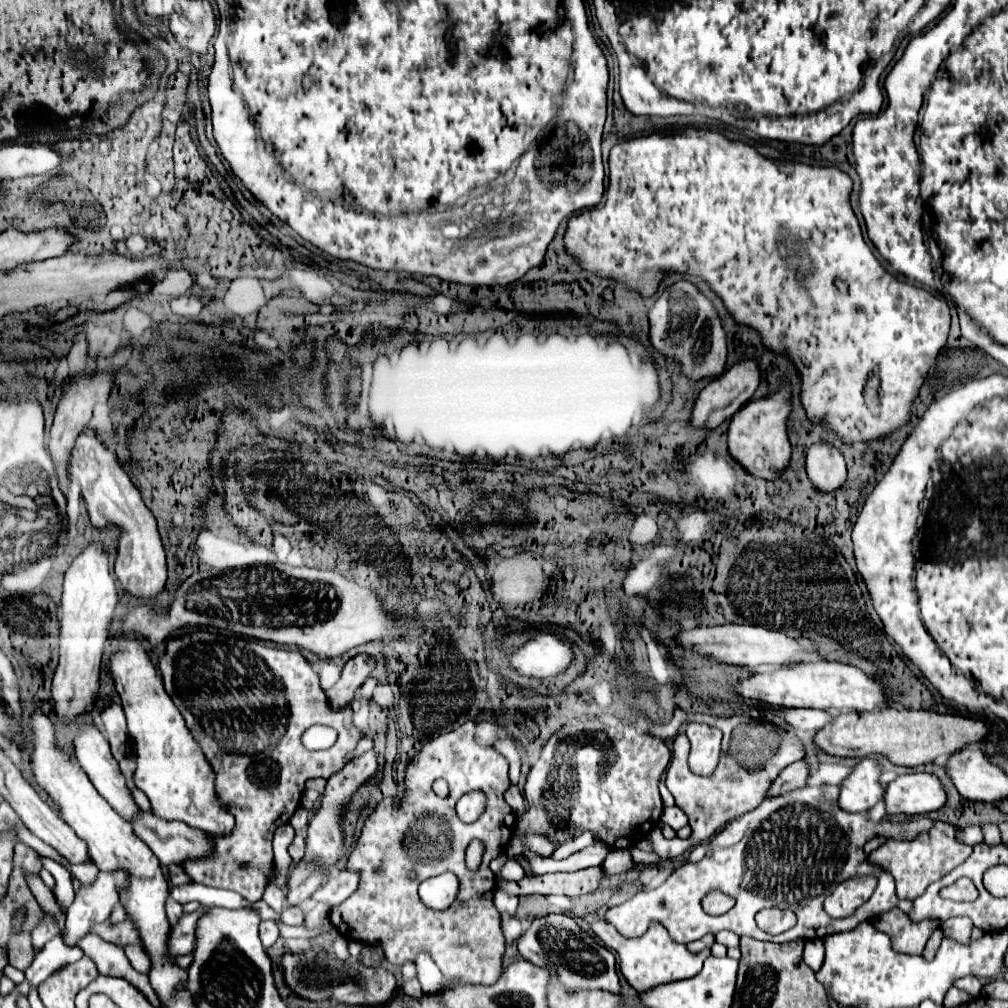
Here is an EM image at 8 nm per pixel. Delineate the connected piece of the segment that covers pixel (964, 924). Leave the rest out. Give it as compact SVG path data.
M950 918L946 922L942 922L942 932L946 936L954 936L954 940L960 940L962 944L970 942L970 932L972 932L974 924L970 918Z

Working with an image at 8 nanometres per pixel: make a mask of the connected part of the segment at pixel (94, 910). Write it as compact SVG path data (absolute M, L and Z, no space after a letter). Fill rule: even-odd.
M124 870L98 872L94 884L84 884L74 896L72 906L66 912L66 936L64 942L74 946L76 940L88 934L92 924L110 918L114 906L120 902L120 890L128 888L130 878Z

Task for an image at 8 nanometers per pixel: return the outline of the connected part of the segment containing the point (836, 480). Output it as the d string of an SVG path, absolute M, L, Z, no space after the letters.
M818 440L808 448L806 472L812 484L824 492L832 492L846 482L844 456L828 440Z

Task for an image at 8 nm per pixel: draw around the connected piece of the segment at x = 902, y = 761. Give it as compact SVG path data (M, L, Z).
M884 708L882 712L848 712L838 714L834 720L824 726L814 742L820 750L832 756L850 756L850 758L866 758L870 754L884 754L896 766L922 766L934 762L938 756L952 756L956 750L962 750L974 742L982 742L988 736L988 726L982 720L972 720L954 714L938 714L938 712L916 712L904 710L898 712L894 708Z

